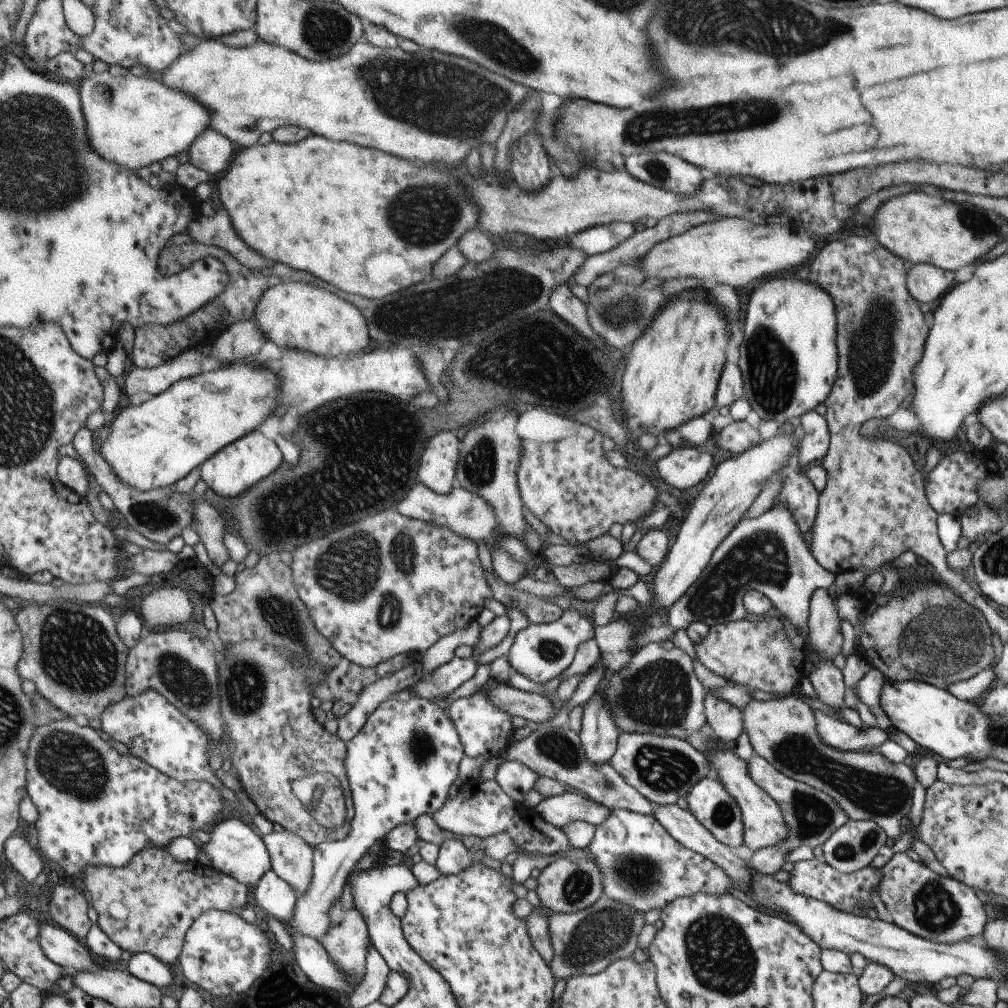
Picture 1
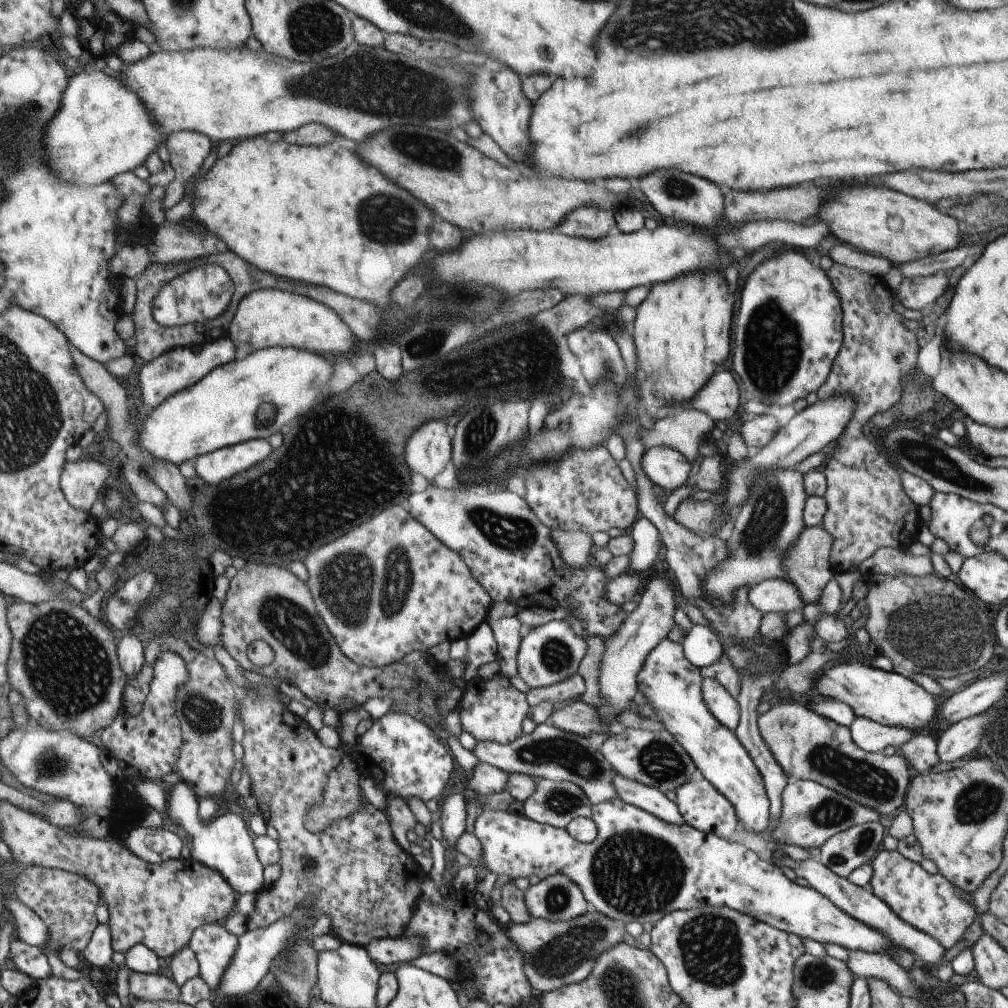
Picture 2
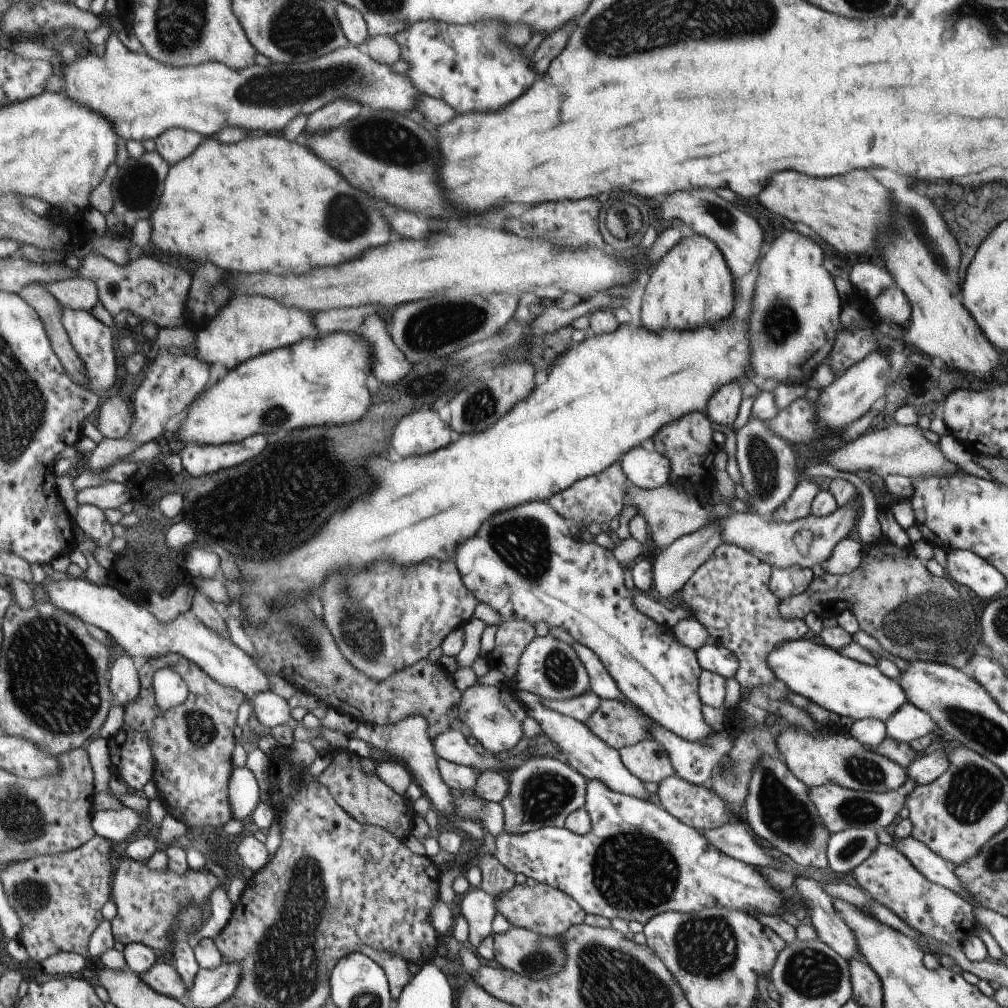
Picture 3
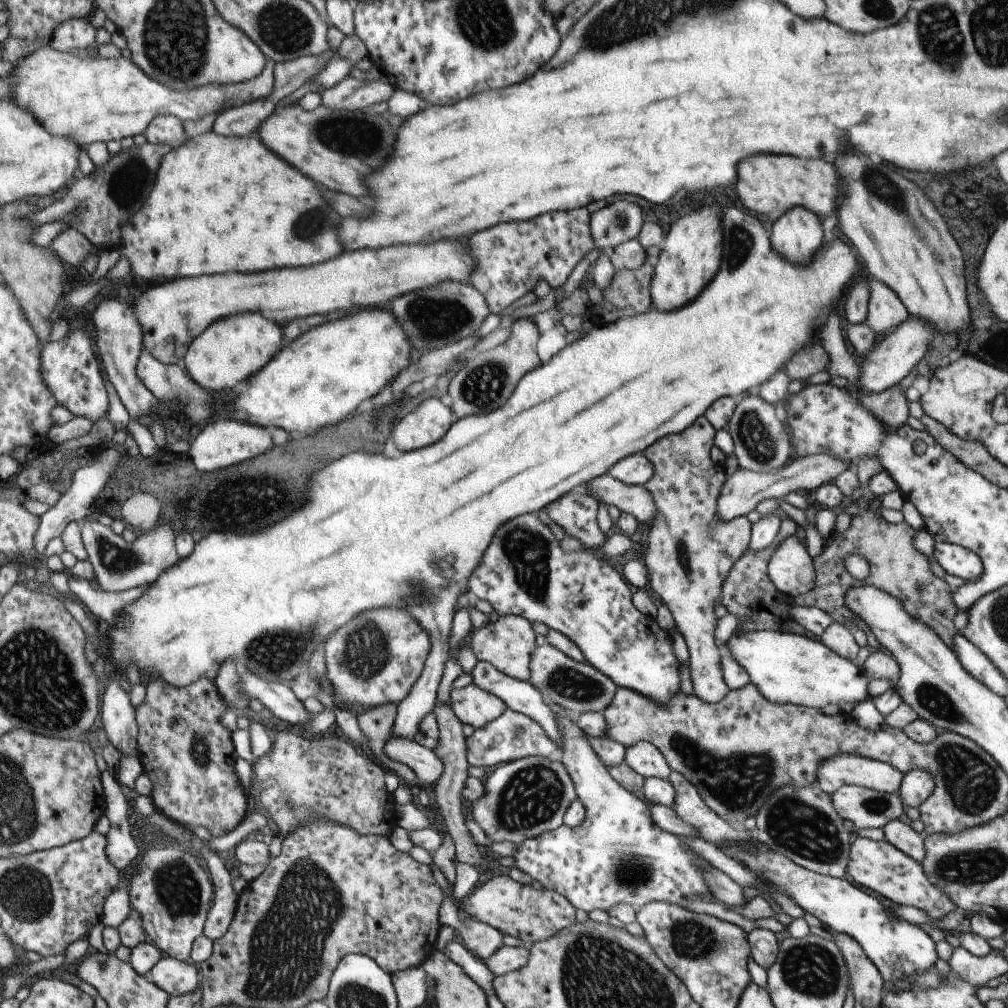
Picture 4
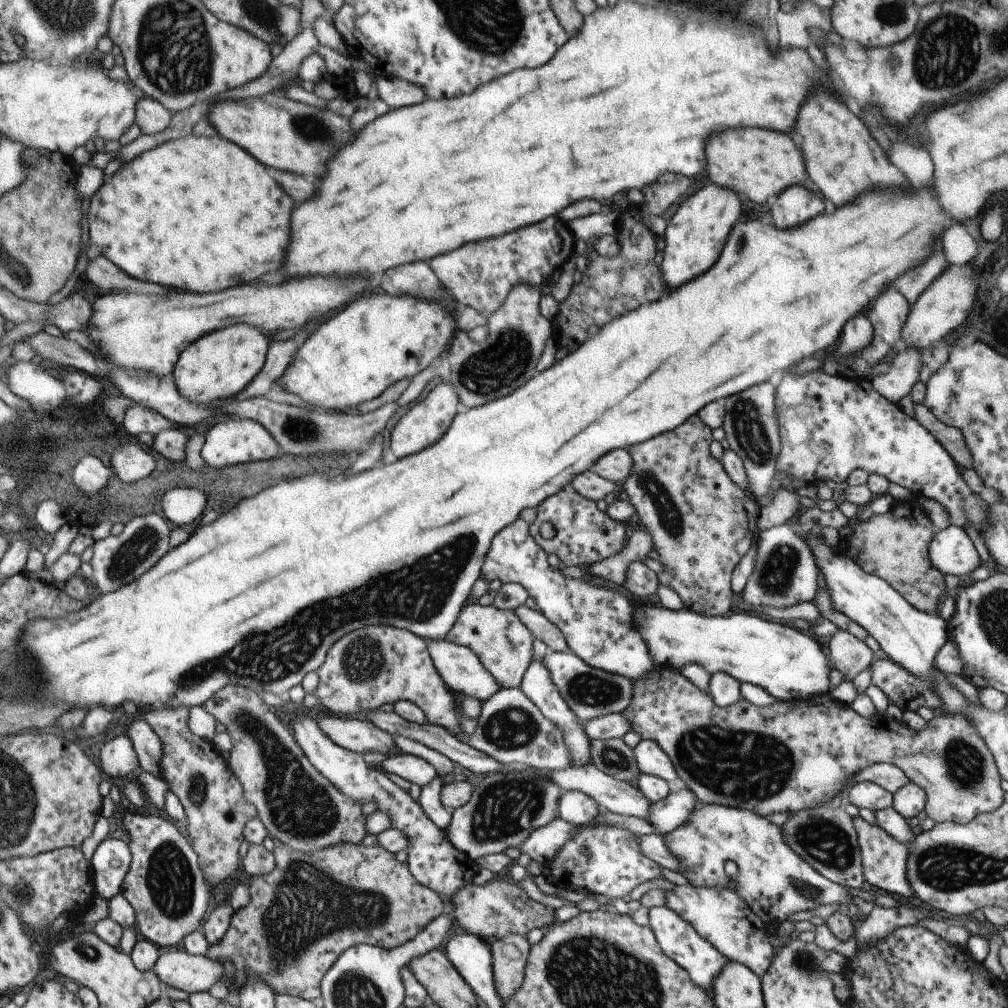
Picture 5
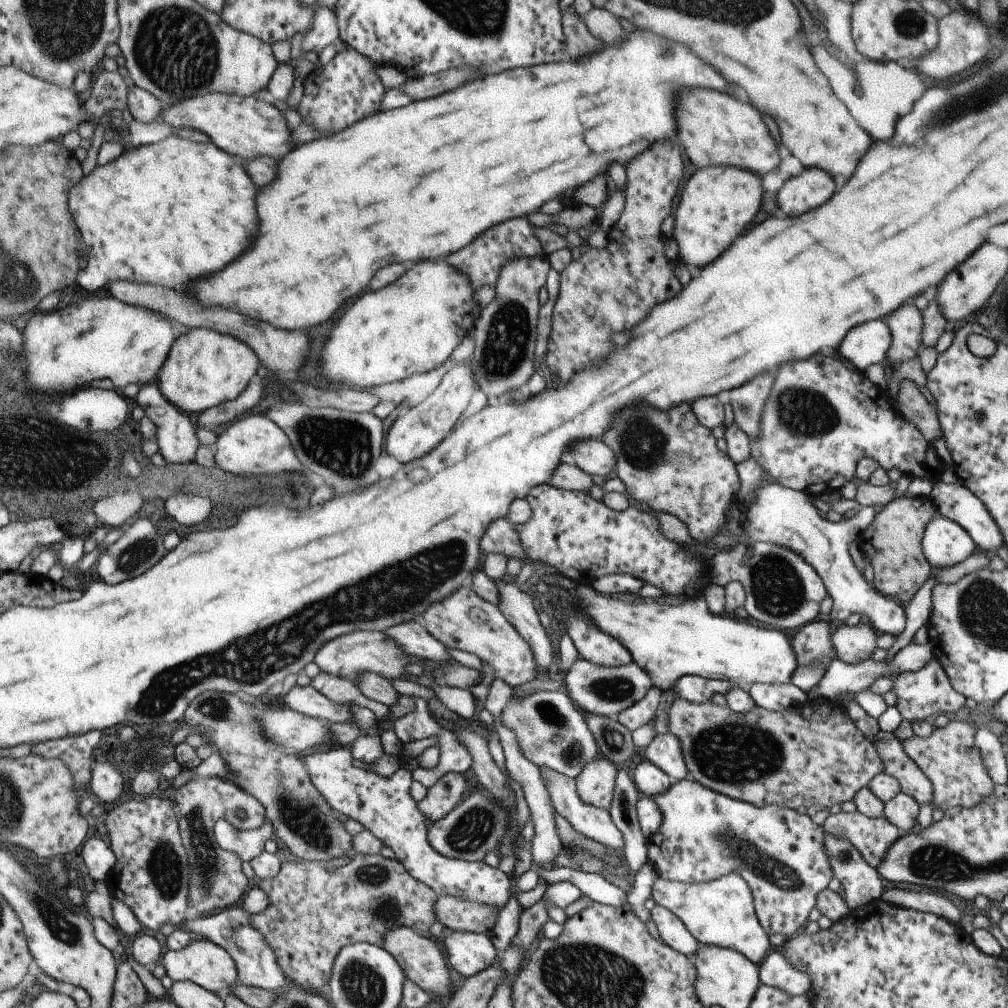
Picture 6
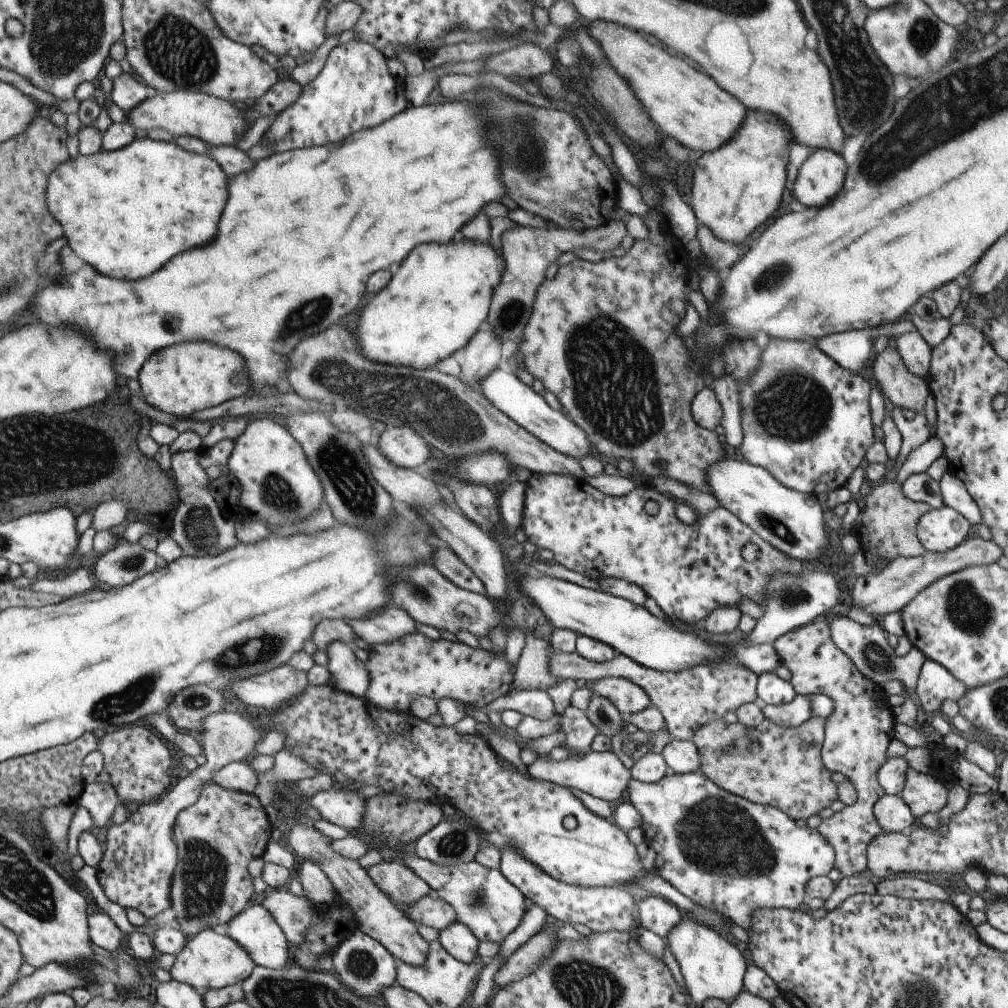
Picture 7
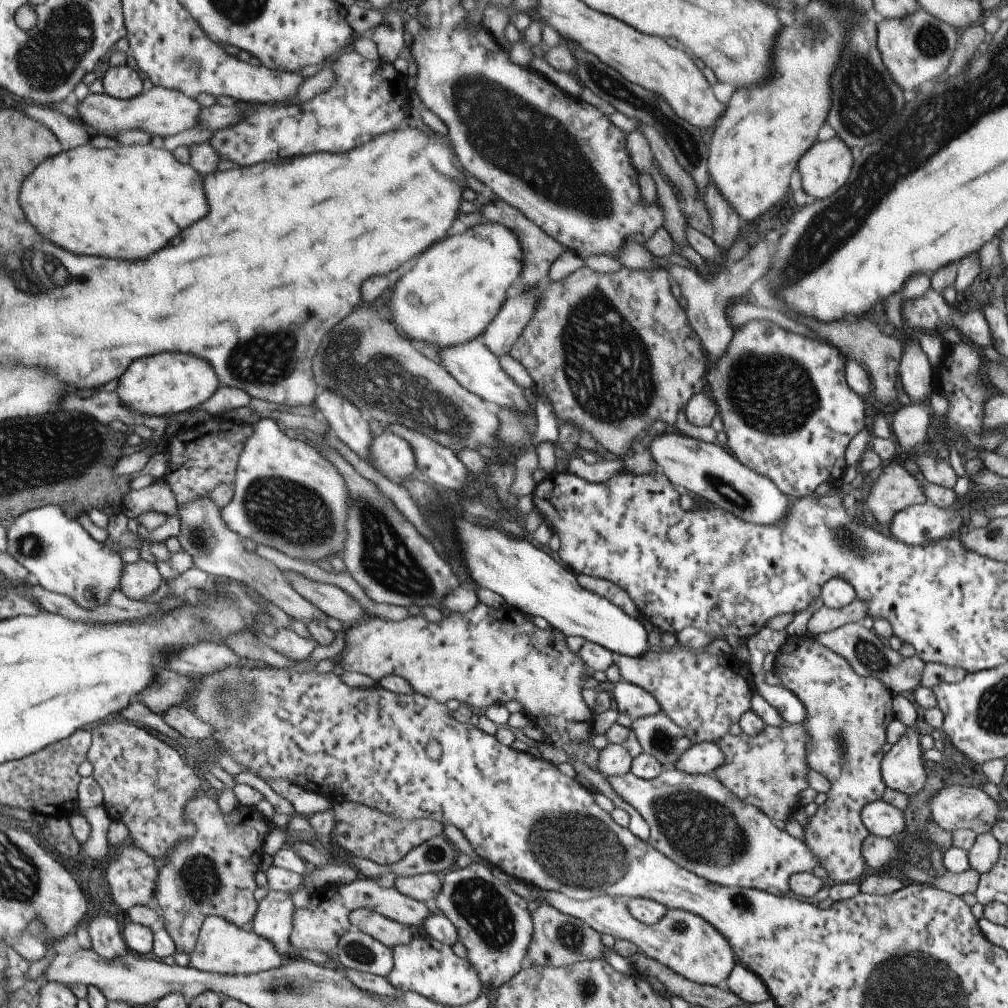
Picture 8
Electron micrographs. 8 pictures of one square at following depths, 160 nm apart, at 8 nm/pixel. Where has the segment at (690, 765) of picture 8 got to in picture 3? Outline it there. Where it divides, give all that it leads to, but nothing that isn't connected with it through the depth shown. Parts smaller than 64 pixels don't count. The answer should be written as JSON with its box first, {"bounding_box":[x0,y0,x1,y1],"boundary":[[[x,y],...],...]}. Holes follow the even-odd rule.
{"bounding_box":[617,739,675,784],"boundary":[[[645,739],[617,750],[623,766],[640,782],[659,784],[675,774],[662,744]]]}

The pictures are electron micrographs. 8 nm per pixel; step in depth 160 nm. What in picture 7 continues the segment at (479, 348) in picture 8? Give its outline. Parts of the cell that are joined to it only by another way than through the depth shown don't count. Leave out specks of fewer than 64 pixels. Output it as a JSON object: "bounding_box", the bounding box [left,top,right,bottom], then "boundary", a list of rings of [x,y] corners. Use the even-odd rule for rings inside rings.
{"bounding_box":[478,370,590,460],"boundary":[[[492,370],[484,376],[478,384],[481,394],[504,415],[507,415],[515,424],[524,428],[529,434],[543,441],[547,446],[561,454],[578,460],[581,456],[590,455],[589,442],[584,432],[572,420],[565,418],[559,411],[551,409],[543,397],[537,395],[531,387],[516,377],[511,371]]]}

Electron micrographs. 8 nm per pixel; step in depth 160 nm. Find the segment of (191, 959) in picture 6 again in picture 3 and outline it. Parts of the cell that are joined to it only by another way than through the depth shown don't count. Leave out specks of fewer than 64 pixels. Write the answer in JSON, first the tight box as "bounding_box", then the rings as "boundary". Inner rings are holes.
{"bounding_box":[141,961,188,1000],"boundary":[[[163,961],[155,963],[141,978],[157,992],[181,1000],[188,992],[188,986],[176,969],[175,964]]]}

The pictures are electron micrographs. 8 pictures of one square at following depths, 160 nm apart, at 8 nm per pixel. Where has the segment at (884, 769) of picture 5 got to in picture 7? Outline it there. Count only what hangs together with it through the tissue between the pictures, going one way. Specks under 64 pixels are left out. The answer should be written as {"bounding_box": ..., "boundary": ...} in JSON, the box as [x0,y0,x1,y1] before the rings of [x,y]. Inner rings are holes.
{"bounding_box":[899,768,947,818],"boundary":[[[911,768],[906,769],[906,779],[899,796],[915,818],[941,811],[946,804],[947,789],[931,774],[917,773]]]}

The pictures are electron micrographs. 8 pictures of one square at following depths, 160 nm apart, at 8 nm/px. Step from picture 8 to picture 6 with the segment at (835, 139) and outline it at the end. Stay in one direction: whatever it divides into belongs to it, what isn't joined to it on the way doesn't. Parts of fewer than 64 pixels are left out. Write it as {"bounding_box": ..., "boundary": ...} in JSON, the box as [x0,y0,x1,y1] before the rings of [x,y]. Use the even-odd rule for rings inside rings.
{"bounding_box":[777,168,833,216],"boundary":[[[805,168],[799,176],[787,180],[777,192],[777,204],[787,216],[803,214],[821,206],[833,194],[833,178],[819,168]]]}

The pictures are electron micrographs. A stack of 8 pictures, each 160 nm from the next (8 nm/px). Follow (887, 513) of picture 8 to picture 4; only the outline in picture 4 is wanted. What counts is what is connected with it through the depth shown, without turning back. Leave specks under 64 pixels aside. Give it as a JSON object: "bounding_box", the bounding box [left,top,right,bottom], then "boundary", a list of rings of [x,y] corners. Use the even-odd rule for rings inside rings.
{"bounding_box":[789,508,957,650],"boundary":[[[865,508],[861,514],[850,520],[849,526],[842,533],[833,533],[824,540],[822,551],[812,559],[816,574],[813,588],[789,601],[806,607],[819,607],[832,618],[833,623],[855,624],[865,634],[867,647],[870,650],[881,650],[869,627],[851,614],[844,605],[844,592],[849,587],[873,585],[886,593],[893,592],[892,595],[901,601],[904,609],[912,617],[929,625],[950,648],[952,636],[957,633],[952,622],[953,616],[957,613],[952,603],[952,592],[949,591],[948,584],[943,579],[933,575],[929,570],[930,558],[926,558],[913,547],[911,540],[915,531],[903,520],[889,523],[882,519],[875,509]],[[847,555],[859,555],[866,560],[868,573],[862,581],[853,579],[844,569],[843,561]]]}

